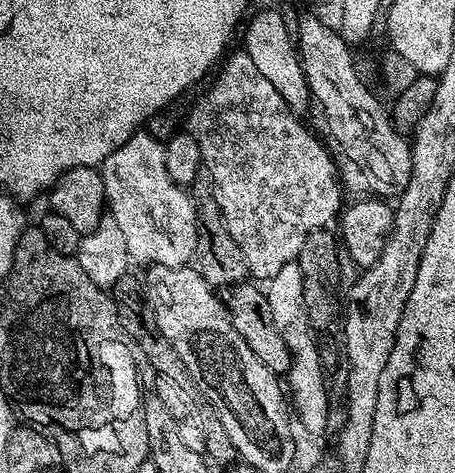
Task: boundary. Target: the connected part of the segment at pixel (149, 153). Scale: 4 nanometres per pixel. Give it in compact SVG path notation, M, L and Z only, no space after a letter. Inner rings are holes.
M138 132L122 148L115 150L102 163L104 175L104 197L110 217L122 228L122 236L126 239L129 259L133 263L144 262L153 266L187 266L193 261L196 253L196 242L200 238L198 225L198 207L189 191L174 180L170 180L170 172L166 172L166 152L164 142L152 134Z

